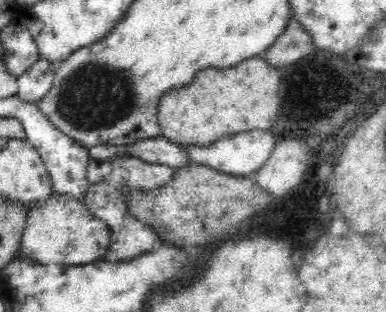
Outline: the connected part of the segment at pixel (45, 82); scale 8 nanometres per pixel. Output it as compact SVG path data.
M39 58L28 71L17 78L18 93L23 102L37 102L51 90L57 65Z

